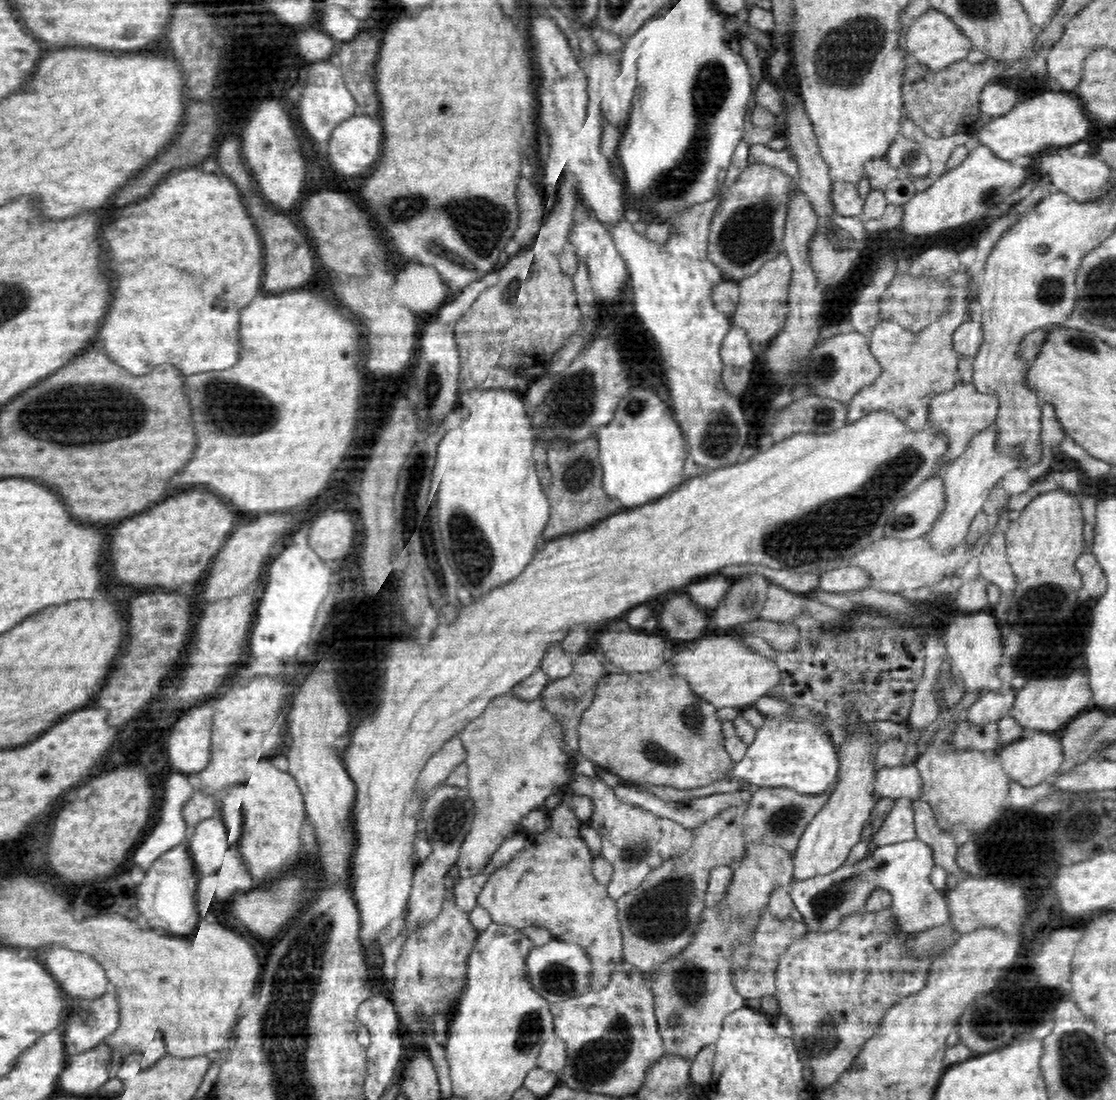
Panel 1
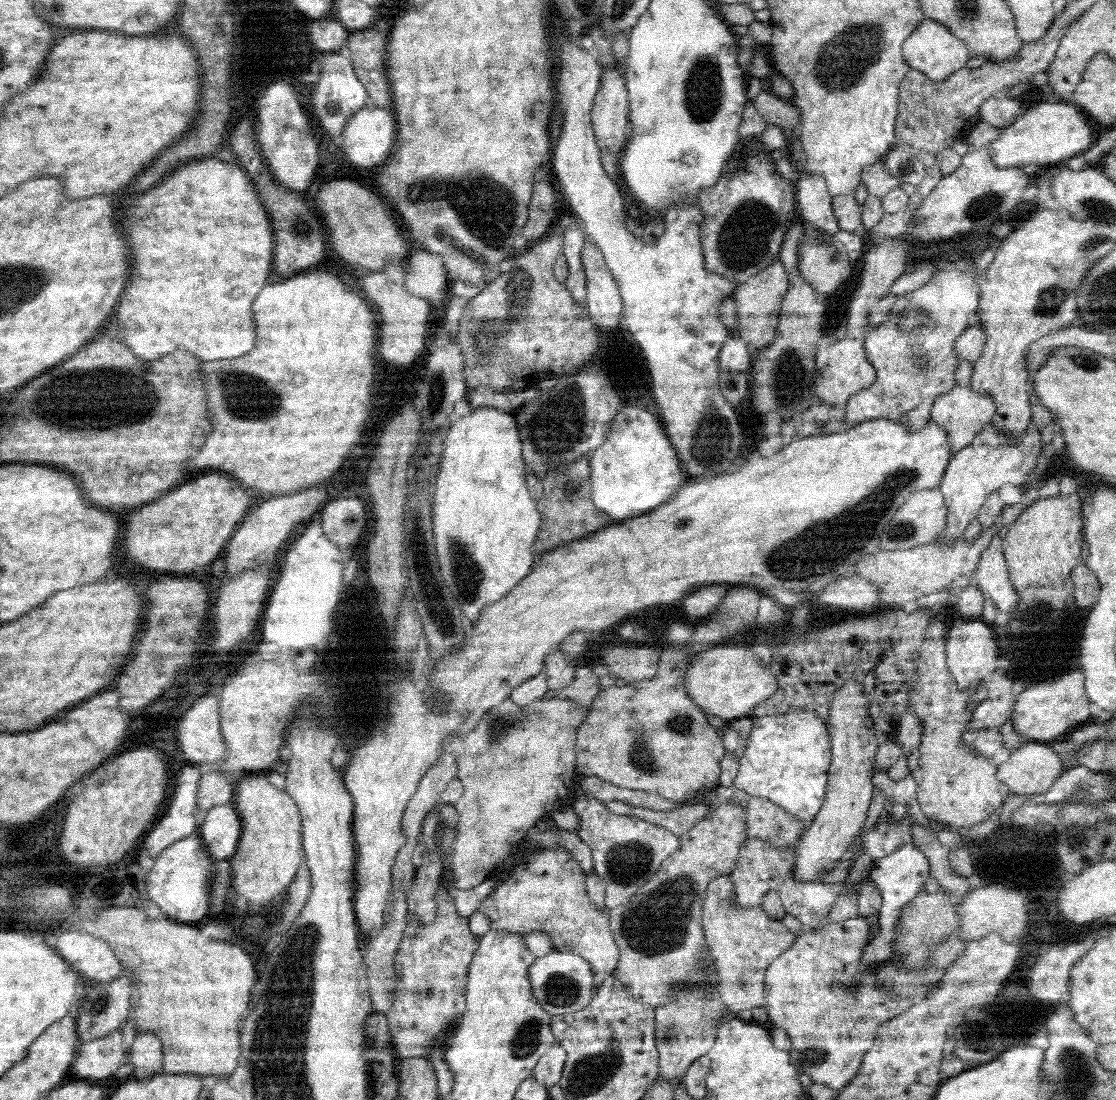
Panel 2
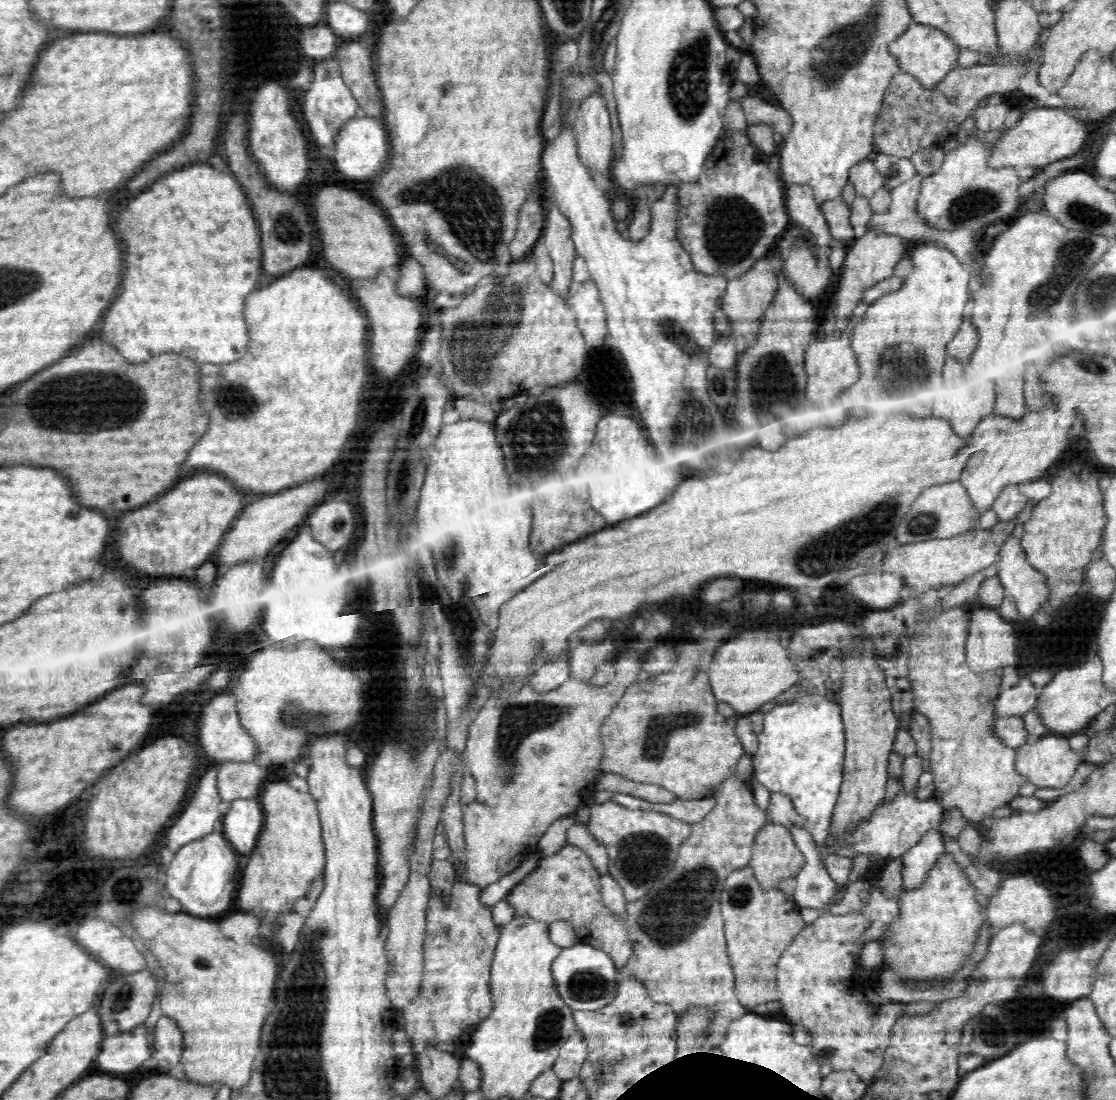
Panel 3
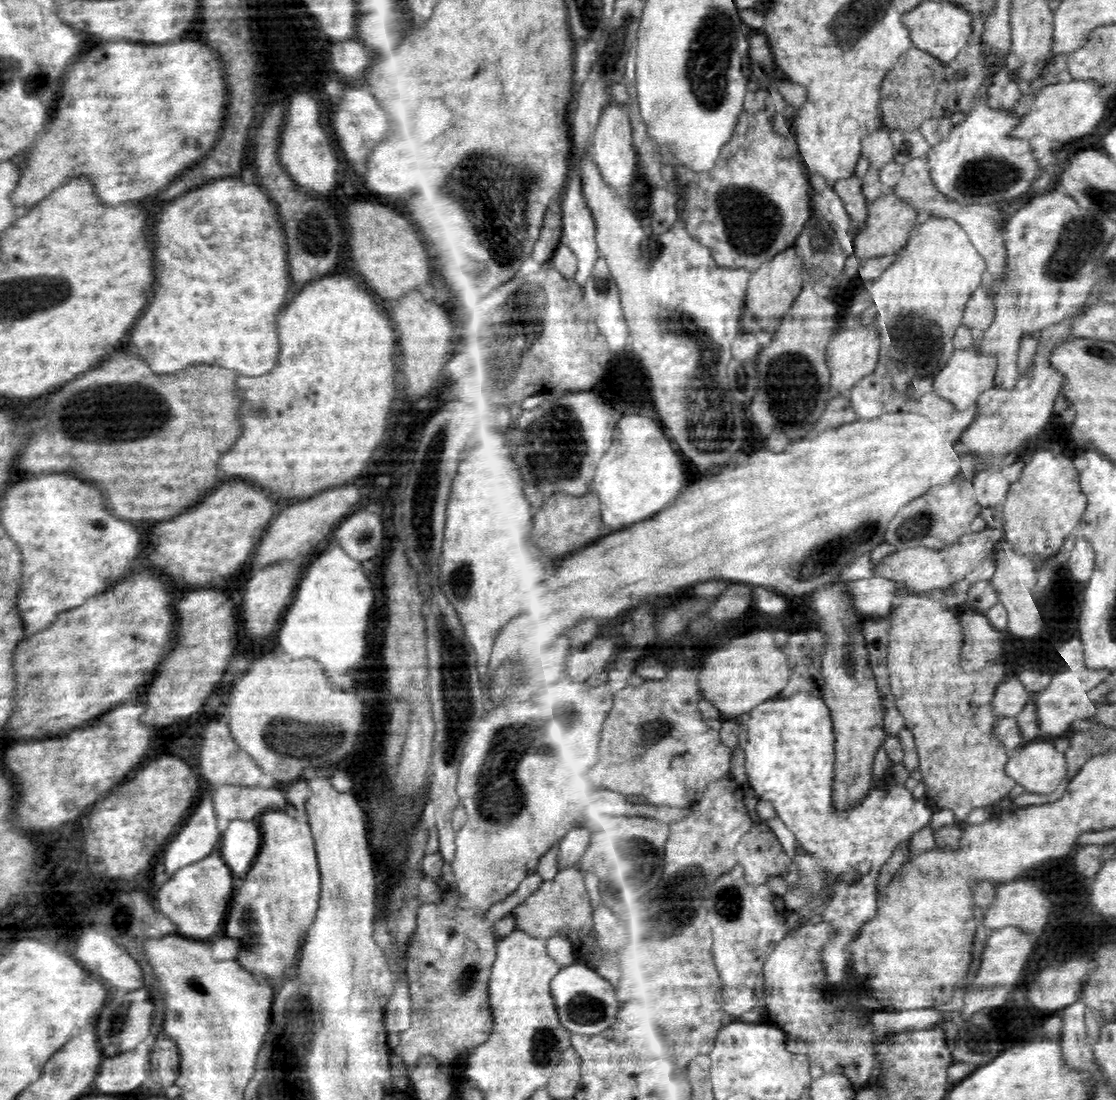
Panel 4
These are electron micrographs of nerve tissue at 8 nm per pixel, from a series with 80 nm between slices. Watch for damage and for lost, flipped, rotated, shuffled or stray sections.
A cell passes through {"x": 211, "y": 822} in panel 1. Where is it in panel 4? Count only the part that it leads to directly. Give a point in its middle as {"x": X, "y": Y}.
{"x": 242, "y": 841}

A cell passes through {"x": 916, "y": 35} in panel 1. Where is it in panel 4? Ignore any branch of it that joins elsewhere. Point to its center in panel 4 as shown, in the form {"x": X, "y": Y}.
{"x": 942, "y": 28}

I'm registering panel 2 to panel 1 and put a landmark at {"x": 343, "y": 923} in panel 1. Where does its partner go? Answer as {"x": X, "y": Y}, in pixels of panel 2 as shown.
{"x": 337, "y": 935}

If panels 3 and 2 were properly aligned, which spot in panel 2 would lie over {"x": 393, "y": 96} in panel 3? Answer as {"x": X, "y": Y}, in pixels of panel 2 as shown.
{"x": 409, "y": 91}

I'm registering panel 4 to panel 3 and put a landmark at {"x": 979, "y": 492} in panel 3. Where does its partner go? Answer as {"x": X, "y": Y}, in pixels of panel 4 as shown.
{"x": 966, "y": 500}

